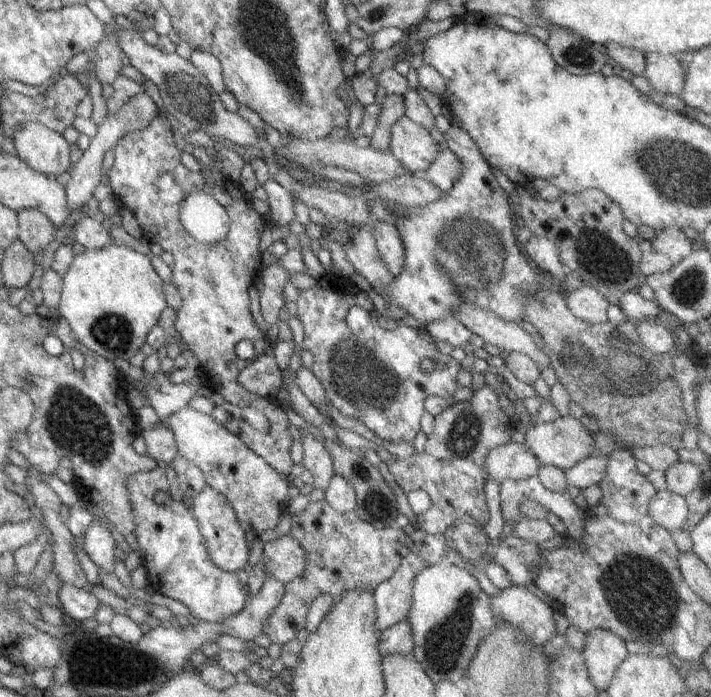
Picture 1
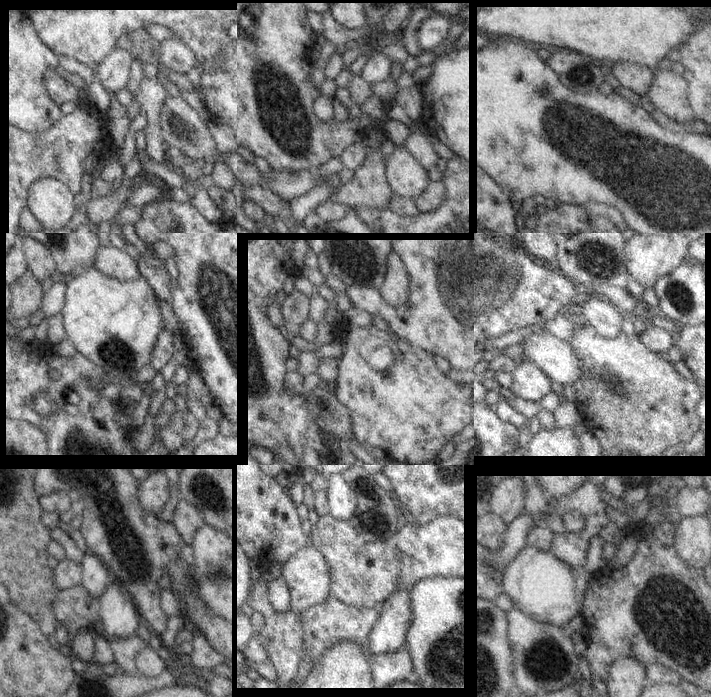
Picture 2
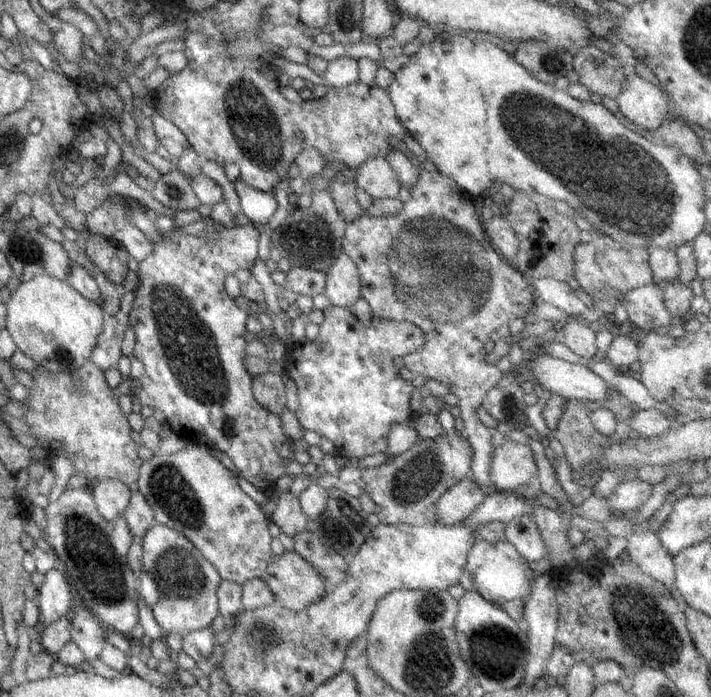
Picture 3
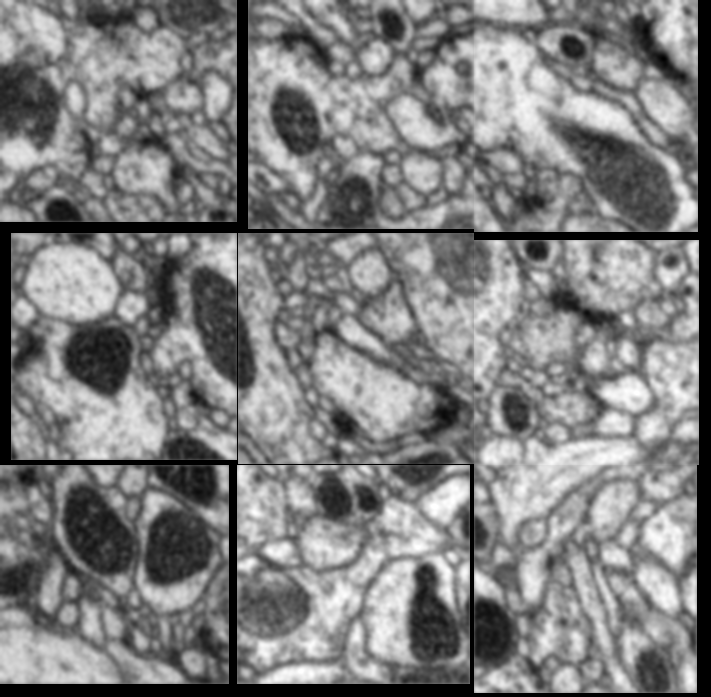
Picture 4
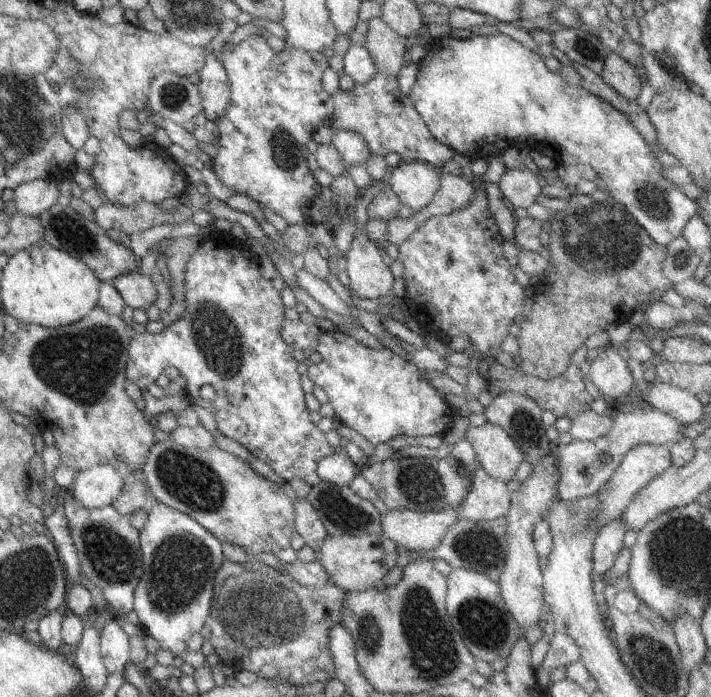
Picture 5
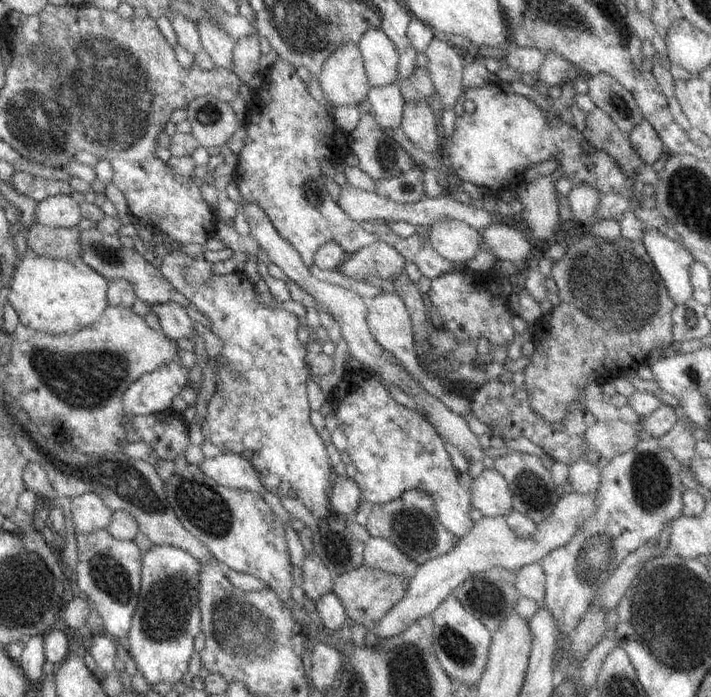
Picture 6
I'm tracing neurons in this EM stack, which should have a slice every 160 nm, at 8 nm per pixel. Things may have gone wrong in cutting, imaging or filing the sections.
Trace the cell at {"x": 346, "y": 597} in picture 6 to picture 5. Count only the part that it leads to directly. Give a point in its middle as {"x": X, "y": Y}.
{"x": 354, "y": 563}

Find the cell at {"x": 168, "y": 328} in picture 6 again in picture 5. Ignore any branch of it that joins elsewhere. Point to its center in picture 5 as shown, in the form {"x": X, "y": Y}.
{"x": 137, "y": 292}

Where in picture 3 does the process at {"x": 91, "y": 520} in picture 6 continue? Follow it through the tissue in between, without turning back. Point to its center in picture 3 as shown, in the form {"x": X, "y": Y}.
{"x": 111, "y": 497}

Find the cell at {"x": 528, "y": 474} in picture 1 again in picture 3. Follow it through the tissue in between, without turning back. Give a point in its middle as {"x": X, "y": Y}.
{"x": 462, "y": 498}

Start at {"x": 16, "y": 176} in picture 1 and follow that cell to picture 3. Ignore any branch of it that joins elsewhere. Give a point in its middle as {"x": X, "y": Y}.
{"x": 30, "y": 253}

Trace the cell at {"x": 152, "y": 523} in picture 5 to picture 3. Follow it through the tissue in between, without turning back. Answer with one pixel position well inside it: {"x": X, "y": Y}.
{"x": 179, "y": 584}

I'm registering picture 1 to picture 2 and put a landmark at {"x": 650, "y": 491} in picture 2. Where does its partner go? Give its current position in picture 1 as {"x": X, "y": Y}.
{"x": 630, "y": 472}

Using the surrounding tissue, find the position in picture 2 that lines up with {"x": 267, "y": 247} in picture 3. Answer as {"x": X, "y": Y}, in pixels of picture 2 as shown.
{"x": 313, "y": 256}

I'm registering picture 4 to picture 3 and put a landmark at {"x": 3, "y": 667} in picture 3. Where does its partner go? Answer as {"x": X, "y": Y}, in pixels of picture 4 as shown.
{"x": 6, "y": 623}

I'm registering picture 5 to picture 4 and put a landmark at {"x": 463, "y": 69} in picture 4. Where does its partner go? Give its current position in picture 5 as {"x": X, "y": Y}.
{"x": 452, "y": 73}

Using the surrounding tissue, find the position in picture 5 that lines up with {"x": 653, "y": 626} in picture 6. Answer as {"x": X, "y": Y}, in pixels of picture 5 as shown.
{"x": 656, "y": 572}

